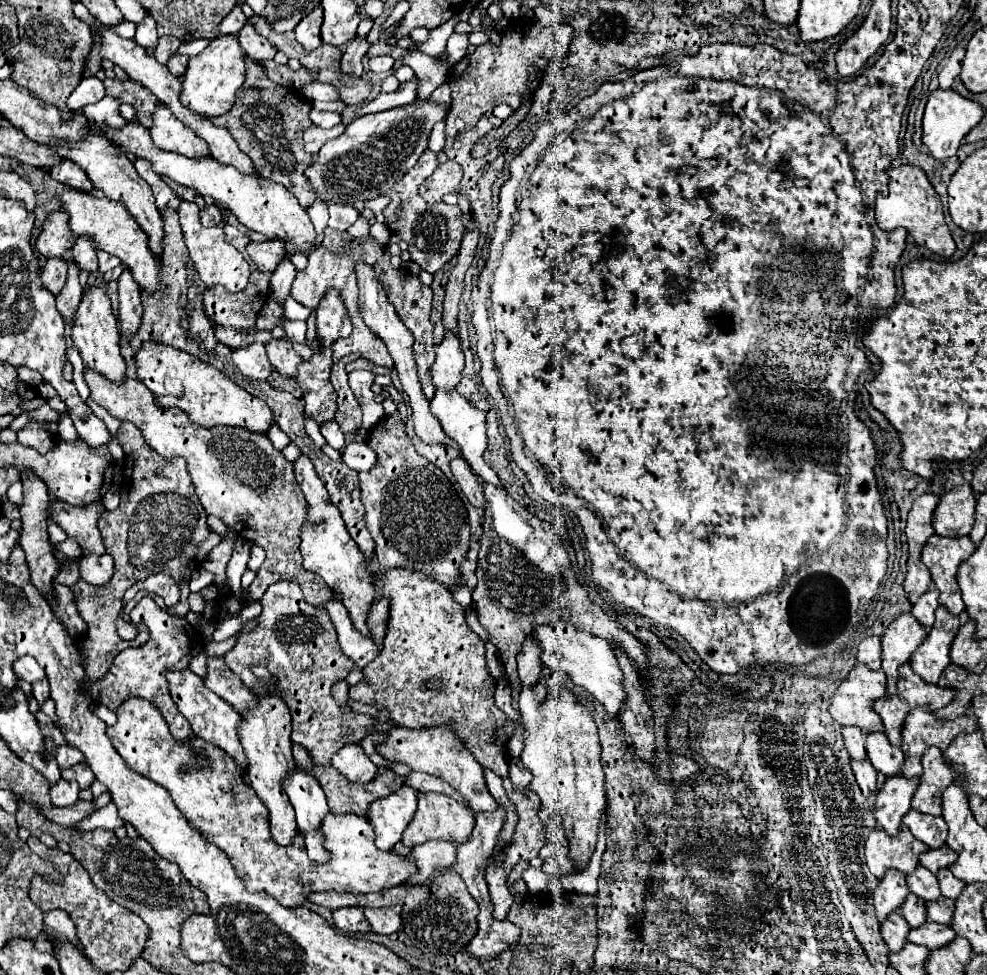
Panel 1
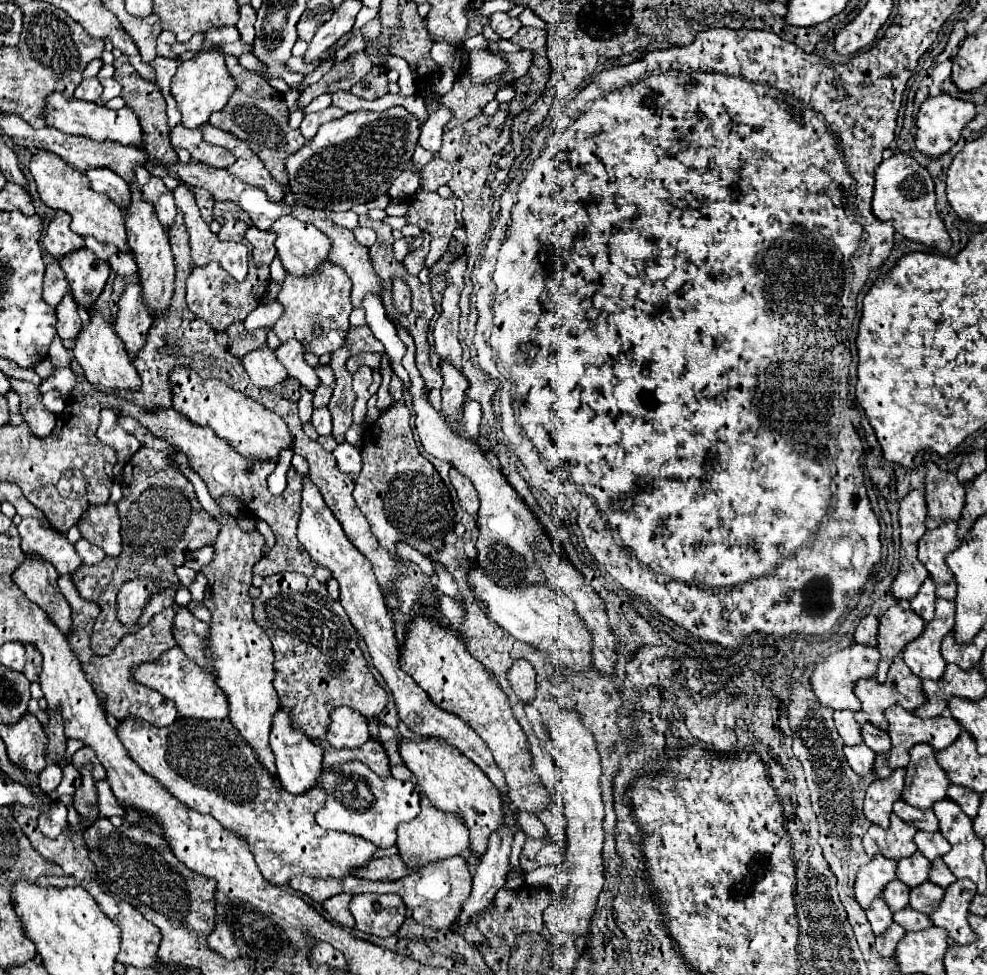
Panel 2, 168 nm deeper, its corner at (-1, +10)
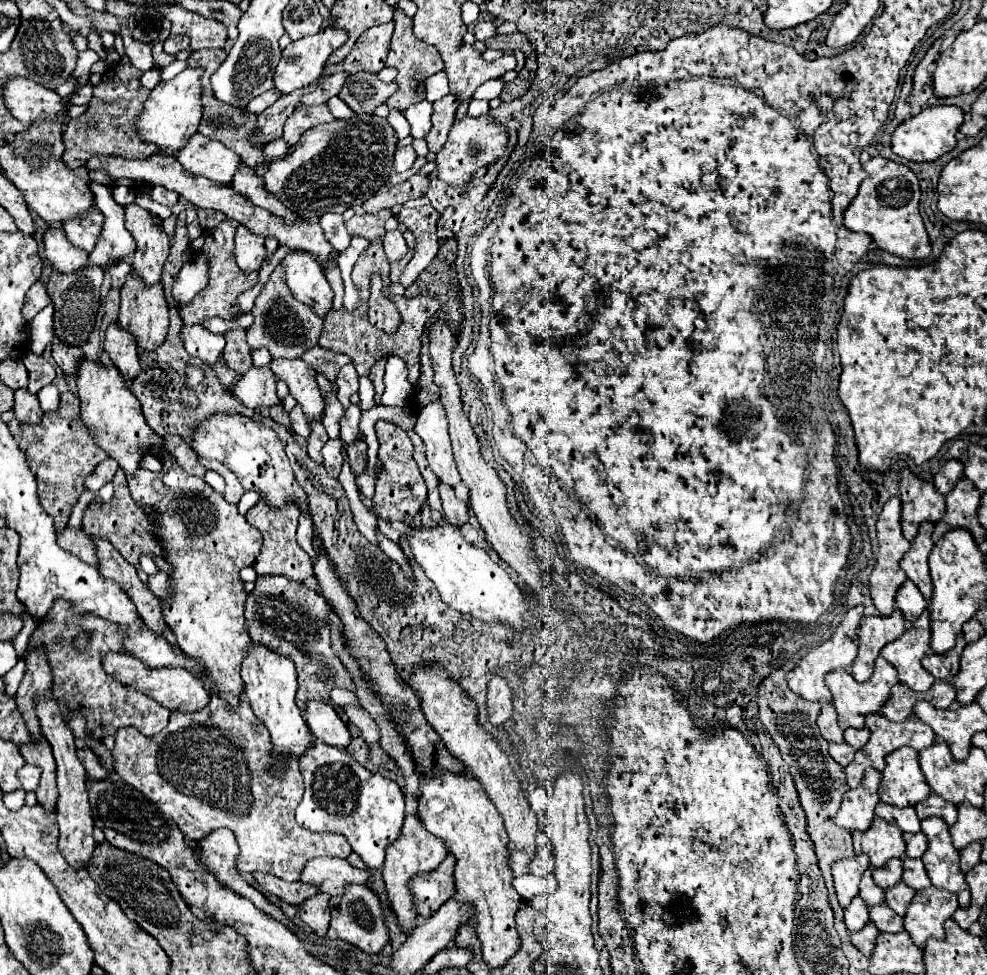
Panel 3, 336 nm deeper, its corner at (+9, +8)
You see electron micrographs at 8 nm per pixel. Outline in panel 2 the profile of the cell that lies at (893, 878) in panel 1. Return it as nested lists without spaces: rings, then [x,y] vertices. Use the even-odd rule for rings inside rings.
[[[876,854],[870,864],[860,868],[854,886],[854,898],[862,908],[870,908],[872,900],[878,898],[892,880],[896,880],[896,862]]]

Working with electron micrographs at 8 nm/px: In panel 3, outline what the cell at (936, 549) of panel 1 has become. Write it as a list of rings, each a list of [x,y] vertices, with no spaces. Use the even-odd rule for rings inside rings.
[[[932,522],[920,524],[918,536],[912,540],[910,550],[904,554],[904,560],[900,562],[900,568],[906,572],[908,580],[912,580],[922,596],[926,600],[932,598],[932,578],[928,576],[928,554],[934,548],[934,542],[930,538],[932,534]]]

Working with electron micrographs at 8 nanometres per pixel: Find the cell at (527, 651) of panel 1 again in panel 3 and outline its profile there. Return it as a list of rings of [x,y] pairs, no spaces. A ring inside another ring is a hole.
[[[492,678],[486,694],[488,722],[494,726],[504,724],[512,716],[512,690],[504,678]]]

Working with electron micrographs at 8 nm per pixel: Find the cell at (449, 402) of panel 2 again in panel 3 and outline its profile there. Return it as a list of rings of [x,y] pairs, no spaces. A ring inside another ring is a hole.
[[[432,402],[424,406],[418,414],[414,430],[426,444],[426,460],[434,476],[442,484],[454,488],[460,482],[460,474],[452,458],[452,446],[450,446],[448,420],[446,420],[444,406],[440,402]]]

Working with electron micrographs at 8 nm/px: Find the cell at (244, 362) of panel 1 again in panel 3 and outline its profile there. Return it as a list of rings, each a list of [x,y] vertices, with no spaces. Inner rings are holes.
[[[250,368],[240,378],[240,384],[236,384],[232,392],[246,408],[258,410],[258,408],[272,408],[278,406],[280,400],[276,396],[276,376],[270,368]]]

